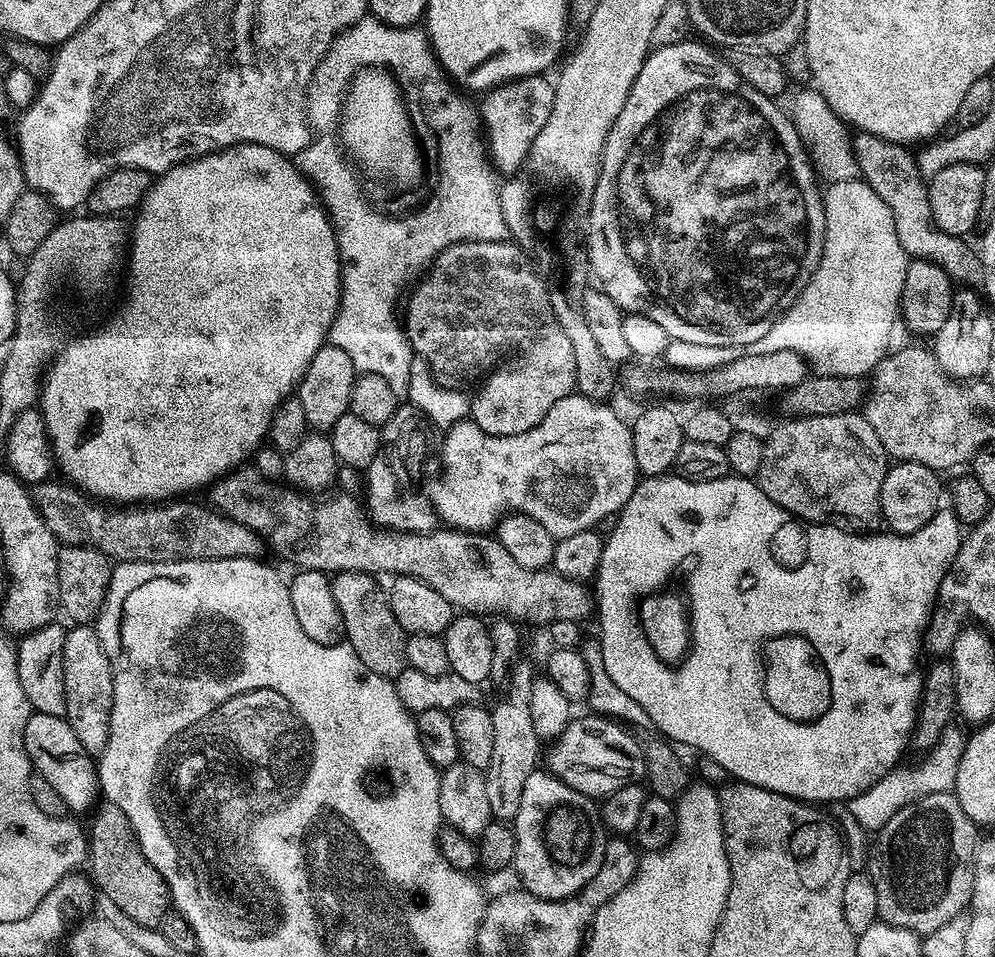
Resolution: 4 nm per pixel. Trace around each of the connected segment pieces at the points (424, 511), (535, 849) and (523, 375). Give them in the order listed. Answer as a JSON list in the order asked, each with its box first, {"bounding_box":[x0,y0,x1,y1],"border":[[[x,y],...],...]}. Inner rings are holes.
[{"bounding_box":[364,402,438,532],"border":[[[407,402],[397,405],[393,418],[384,424],[381,448],[364,474],[364,506],[373,525],[397,532],[431,532],[437,527],[438,515],[431,495],[420,484],[432,450],[433,433],[420,411]]]},{"bounding_box":[514,770,610,900],"border":[[[537,770],[526,778],[514,827],[514,869],[524,883],[521,885],[543,900],[567,900],[579,894],[598,874],[610,839],[609,829],[602,823],[601,805],[593,797],[566,786],[548,770]]]},{"bounding_box":[470,330,576,434],"border":[[[559,330],[551,331],[537,335],[519,355],[501,363],[475,389],[476,396],[474,392],[470,400],[470,418],[486,434],[526,434],[526,430],[534,430],[534,426],[550,414],[554,402],[573,395],[576,386],[574,350],[566,334]]]}]

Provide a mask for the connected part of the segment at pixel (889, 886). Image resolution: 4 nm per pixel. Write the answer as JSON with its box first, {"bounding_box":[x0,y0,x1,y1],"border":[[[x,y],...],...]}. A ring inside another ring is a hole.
{"bounding_box":[870,792,978,934],"border":[[[951,792],[930,794],[915,800],[910,806],[898,810],[886,826],[875,833],[876,845],[872,848],[870,875],[874,890],[878,890],[879,919],[917,934],[927,934],[946,926],[950,918],[961,915],[971,905],[974,878],[976,877],[976,850],[978,826],[968,817],[966,810]]]}

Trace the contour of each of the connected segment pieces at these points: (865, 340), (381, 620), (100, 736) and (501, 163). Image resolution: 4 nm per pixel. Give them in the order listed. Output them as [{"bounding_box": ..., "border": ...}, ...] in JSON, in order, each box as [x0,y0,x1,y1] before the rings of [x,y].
[{"bounding_box":[750,180,910,377],"border":[[[864,180],[833,182],[823,197],[822,258],[800,297],[750,351],[794,350],[814,362],[819,356],[829,360],[831,375],[867,377],[889,355],[888,343],[902,312],[910,258],[898,242],[894,214]]]},{"bounding_box":[331,572,408,676],"border":[[[337,572],[331,579],[331,593],[342,613],[345,641],[358,654],[358,658],[374,674],[397,676],[407,667],[405,642],[408,634],[394,617],[387,591],[376,580],[377,577],[369,572]]]},{"bounding_box":[62,623,114,757],"border":[[[91,623],[76,624],[67,629],[66,646],[62,646],[62,674],[66,682],[64,719],[68,721],[74,734],[78,734],[78,742],[82,742],[88,755],[99,757],[110,738],[114,678],[110,658],[106,658],[106,650],[102,650],[102,642]]]},{"bounding_box":[478,75,556,174],"border":[[[543,75],[523,76],[521,80],[509,80],[506,84],[500,84],[499,87],[489,91],[484,105],[480,104],[478,111],[482,117],[482,128],[486,133],[486,148],[490,153],[490,159],[497,169],[504,174],[516,174],[522,168],[522,162],[527,161],[528,150],[531,148],[538,130],[542,130],[546,109],[554,102],[556,89],[551,79]]]}]

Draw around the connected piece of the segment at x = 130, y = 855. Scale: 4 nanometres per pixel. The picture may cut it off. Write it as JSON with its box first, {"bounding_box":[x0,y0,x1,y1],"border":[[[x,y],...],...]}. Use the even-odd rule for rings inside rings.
{"bounding_box":[86,800,170,928],"border":[[[109,800],[97,803],[91,816],[92,825],[87,825],[86,828],[86,868],[89,868],[87,871],[93,885],[102,894],[107,894],[114,902],[114,906],[119,906],[122,914],[126,914],[126,918],[132,918],[138,926],[159,928],[162,918],[170,910],[168,887],[162,874],[158,874],[158,870],[150,866],[146,854],[142,854],[140,844],[130,826],[130,818],[126,818],[126,814],[122,814],[122,810],[118,810],[118,806]]]}

